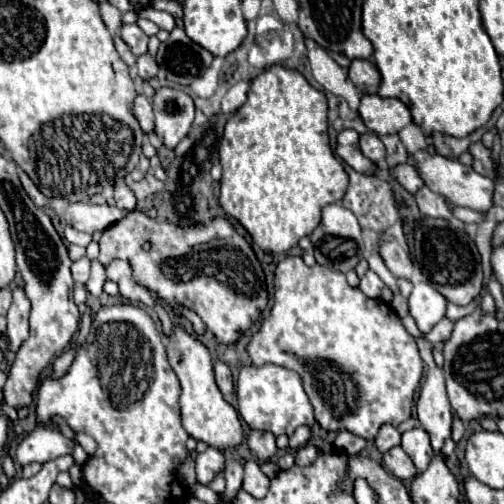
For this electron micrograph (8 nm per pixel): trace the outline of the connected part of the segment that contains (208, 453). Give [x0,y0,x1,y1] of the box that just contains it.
[196,447,224,485]

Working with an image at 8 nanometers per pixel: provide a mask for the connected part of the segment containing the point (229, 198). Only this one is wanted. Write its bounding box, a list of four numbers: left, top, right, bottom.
[218,65,348,253]

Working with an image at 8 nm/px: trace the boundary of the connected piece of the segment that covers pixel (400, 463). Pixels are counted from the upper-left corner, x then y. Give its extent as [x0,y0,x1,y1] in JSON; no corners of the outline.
[384,445,418,481]

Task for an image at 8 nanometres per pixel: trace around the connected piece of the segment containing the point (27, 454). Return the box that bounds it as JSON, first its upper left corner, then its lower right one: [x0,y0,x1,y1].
[16,427,74,465]

